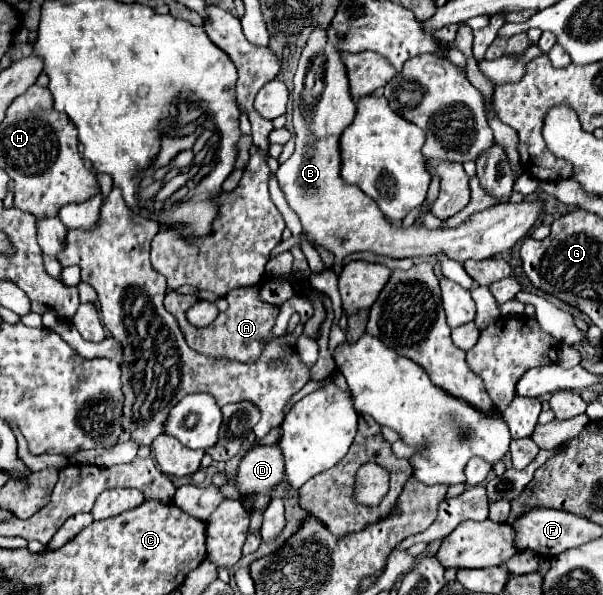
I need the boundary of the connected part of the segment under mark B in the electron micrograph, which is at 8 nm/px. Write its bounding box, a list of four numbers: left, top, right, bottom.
[277,24,543,277]

